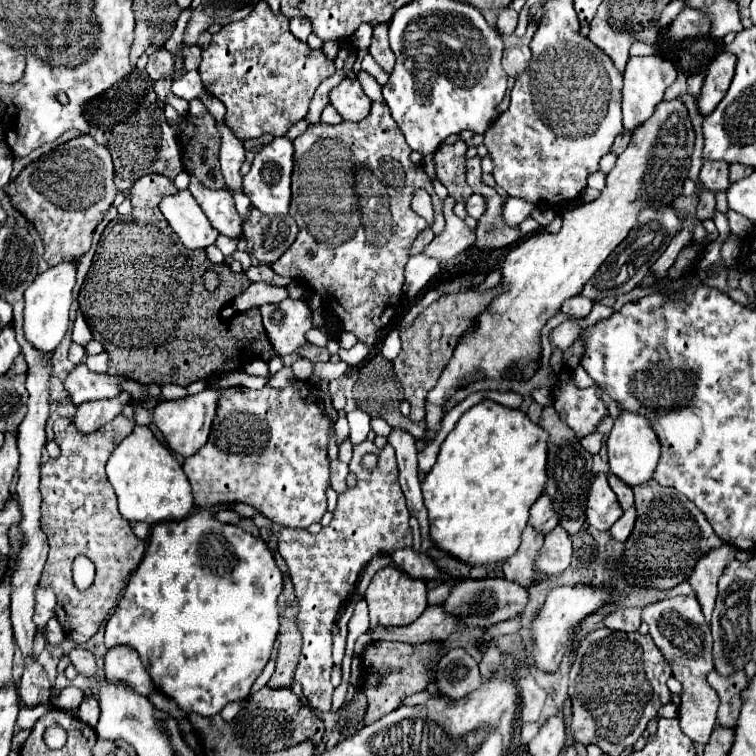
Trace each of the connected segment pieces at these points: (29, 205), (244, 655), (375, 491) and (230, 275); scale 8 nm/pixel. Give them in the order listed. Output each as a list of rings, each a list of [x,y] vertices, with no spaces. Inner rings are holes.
[[[80,134],[30,162],[18,178],[10,180],[2,190],[10,196],[12,206],[38,230],[48,266],[60,264],[62,260],[78,262],[90,250],[92,234],[118,194],[110,152],[88,134]]]
[[[202,510],[196,514],[190,514],[184,520],[178,522],[160,522],[152,528],[150,540],[148,540],[148,548],[146,554],[140,562],[140,566],[132,572],[128,586],[124,590],[122,600],[116,606],[116,612],[110,616],[108,624],[106,624],[106,636],[104,636],[104,644],[106,648],[114,648],[114,646],[130,646],[132,650],[138,652],[144,668],[148,670],[156,690],[160,690],[164,696],[172,698],[180,710],[184,712],[198,712],[200,716],[214,716],[218,714],[226,704],[242,700],[248,696],[254,680],[260,676],[262,668],[268,664],[270,660],[270,652],[278,634],[278,608],[276,608],[276,600],[282,592],[282,572],[276,566],[276,560],[272,556],[272,552],[268,550],[268,546],[264,544],[264,540],[260,536],[252,536],[248,532],[238,530],[232,524],[222,524],[214,518],[212,510]]]
[[[370,440],[360,442],[358,446],[354,446],[350,472],[356,474],[358,486],[348,488],[338,496],[338,506],[328,526],[324,526],[318,534],[308,534],[306,530],[292,528],[286,528],[278,534],[278,552],[288,564],[290,580],[294,584],[294,594],[298,600],[296,624],[302,632],[302,654],[294,680],[302,684],[310,708],[318,712],[328,712],[332,704],[332,628],[342,604],[346,604],[350,592],[354,592],[358,578],[372,556],[382,552],[390,554],[398,548],[412,546],[412,532],[408,524],[410,512],[398,484],[394,448],[386,444],[384,450],[378,450]],[[364,454],[378,454],[378,462],[372,470],[366,470],[362,466]]]
[[[148,174],[134,182],[134,186],[130,188],[132,212],[130,216],[118,216],[104,228],[92,266],[78,296],[82,314],[86,316],[94,340],[102,342],[106,352],[110,354],[108,374],[126,376],[144,386],[150,382],[156,382],[160,386],[168,382],[188,386],[214,372],[232,372],[236,370],[234,366],[240,368],[246,362],[258,358],[262,350],[270,348],[258,308],[232,316],[232,322],[224,322],[220,316],[220,310],[244,290],[246,274],[232,272],[226,264],[212,264],[206,258],[204,250],[188,252],[188,248],[182,248],[180,242],[172,242],[172,230],[158,210],[158,204],[164,196],[170,196],[174,192],[178,192],[176,186],[162,174]],[[206,270],[214,270],[220,278],[220,286],[214,292],[204,286],[202,274]],[[172,368],[178,368],[178,372],[172,374]]]

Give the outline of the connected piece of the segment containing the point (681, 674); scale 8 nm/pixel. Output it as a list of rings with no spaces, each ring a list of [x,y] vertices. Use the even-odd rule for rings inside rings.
[[[676,596],[670,600],[662,600],[642,608],[642,620],[650,626],[650,636],[658,650],[668,660],[672,674],[682,684],[680,692],[680,728],[682,732],[696,744],[706,744],[714,726],[716,726],[716,710],[718,710],[718,694],[706,682],[706,676],[714,670],[714,654],[712,654],[712,634],[710,626],[704,620],[700,604],[696,596]]]

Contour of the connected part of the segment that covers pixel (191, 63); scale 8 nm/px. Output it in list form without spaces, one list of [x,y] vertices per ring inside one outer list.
[[[184,46],[184,66],[186,70],[196,70],[200,64],[200,48],[198,46]]]

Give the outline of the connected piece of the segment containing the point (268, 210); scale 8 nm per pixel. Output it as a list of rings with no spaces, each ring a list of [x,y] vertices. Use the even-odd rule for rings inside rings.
[[[286,137],[274,138],[274,144],[266,144],[260,152],[256,152],[250,172],[243,177],[242,186],[248,194],[250,202],[264,214],[288,214],[292,192],[290,192],[290,174],[293,172],[294,162],[293,141]],[[290,168],[290,172],[282,170]]]

